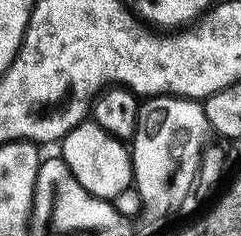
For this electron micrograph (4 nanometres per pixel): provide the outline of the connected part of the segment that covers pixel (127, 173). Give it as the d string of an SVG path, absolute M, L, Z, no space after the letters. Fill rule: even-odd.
M87 120L72 128L65 138L61 139L60 157L67 168L80 180L80 184L92 196L113 200L120 196L120 192L131 189L134 180L134 163L130 156L127 143L120 138L113 138L104 128L100 128L93 122Z

